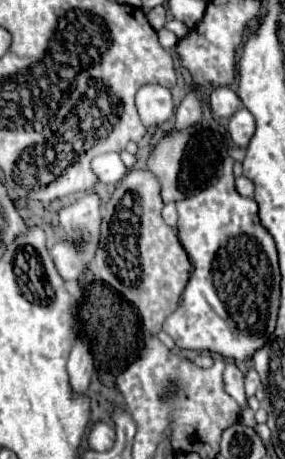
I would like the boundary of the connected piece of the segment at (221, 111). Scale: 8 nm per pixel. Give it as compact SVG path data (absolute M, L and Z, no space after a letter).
M216 86L210 94L210 106L212 106L214 116L230 118L240 108L240 98L232 88Z

